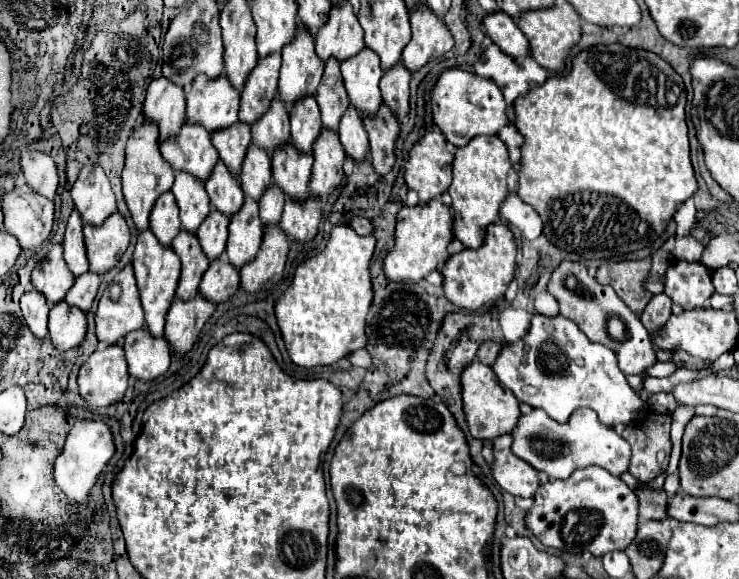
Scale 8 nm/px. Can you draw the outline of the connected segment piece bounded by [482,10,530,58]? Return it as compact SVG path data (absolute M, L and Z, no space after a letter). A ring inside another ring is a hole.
M498 10L492 14L486 14L482 20L486 34L492 38L492 42L506 52L512 58L518 56L528 56L528 40L522 34L522 30L514 24L514 20L510 20L510 16L506 16L506 12Z

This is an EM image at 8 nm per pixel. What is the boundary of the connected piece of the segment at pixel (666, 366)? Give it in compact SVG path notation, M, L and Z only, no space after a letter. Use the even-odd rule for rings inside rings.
M656 362L650 368L646 368L646 376L654 376L654 378L666 378L676 370L676 366L672 362Z

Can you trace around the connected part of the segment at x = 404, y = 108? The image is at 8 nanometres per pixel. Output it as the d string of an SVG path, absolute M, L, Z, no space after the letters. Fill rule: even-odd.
M398 62L396 68L390 68L390 72L382 74L380 80L380 92L382 92L382 100L384 104L388 104L388 108L396 114L398 120L402 120L408 110L410 110L410 92L408 92L408 82L410 82L410 72L408 68Z

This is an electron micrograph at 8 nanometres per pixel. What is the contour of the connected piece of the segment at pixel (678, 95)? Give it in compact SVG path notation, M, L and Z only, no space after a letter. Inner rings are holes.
M596 44L578 52L572 58L572 68L568 74L550 76L542 86L532 88L526 96L514 100L514 112L516 112L514 126L518 128L518 132L522 132L524 138L524 144L520 148L522 156L520 156L520 170L518 170L518 198L530 204L538 212L538 216L544 222L544 234L554 246L566 252L576 252L584 260L592 260L592 258L614 260L622 254L636 252L644 246L650 246L650 242L656 240L666 230L666 224L672 220L678 206L698 190L692 162L690 162L690 144L688 144L684 106L686 106L686 90L682 78L674 72L674 68L654 52L642 48L626 48L622 44L608 44L608 46Z

